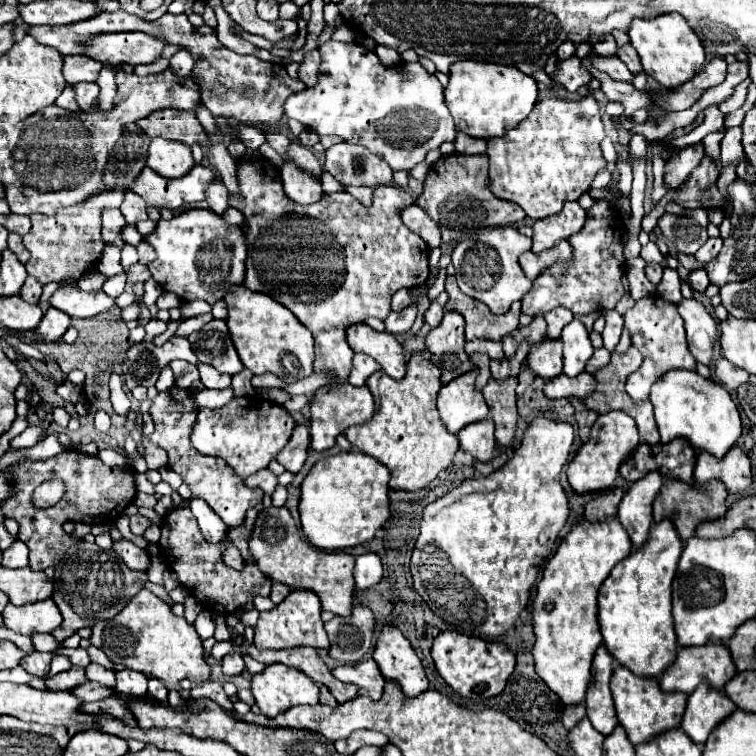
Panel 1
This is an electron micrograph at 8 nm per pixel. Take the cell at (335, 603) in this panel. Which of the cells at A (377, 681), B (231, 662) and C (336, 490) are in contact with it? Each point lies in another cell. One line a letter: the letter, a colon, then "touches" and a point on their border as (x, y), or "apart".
A: apart
B: apart
C: touches (316, 546)

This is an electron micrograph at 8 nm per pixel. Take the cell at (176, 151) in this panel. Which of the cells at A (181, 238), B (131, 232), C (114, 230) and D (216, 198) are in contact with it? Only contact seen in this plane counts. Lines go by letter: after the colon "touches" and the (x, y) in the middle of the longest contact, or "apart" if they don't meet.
A: apart
B: apart
C: apart
D: apart

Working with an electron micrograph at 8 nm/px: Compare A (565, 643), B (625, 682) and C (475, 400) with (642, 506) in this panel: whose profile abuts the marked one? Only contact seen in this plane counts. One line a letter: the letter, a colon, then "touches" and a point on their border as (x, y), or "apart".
A: touches (626, 531)
B: apart
C: apart

